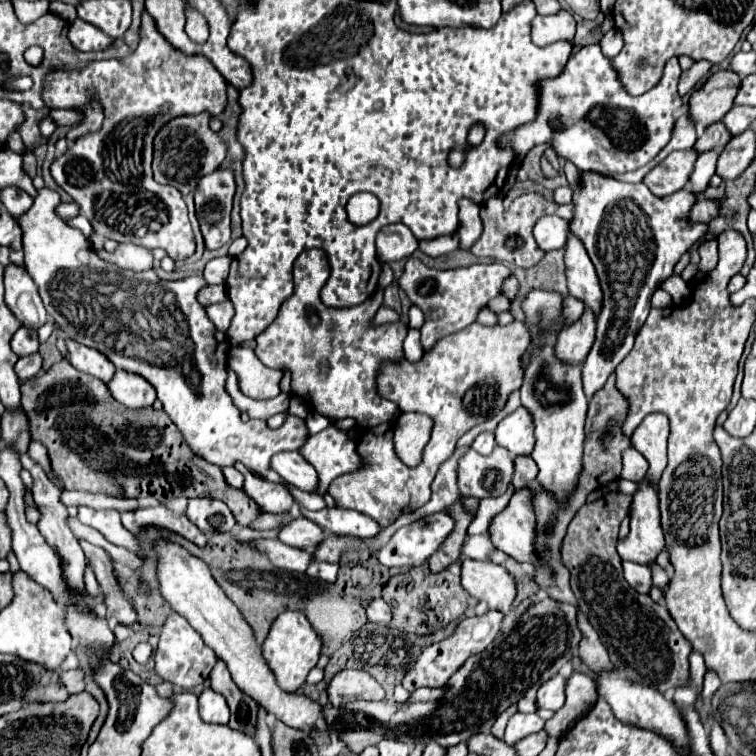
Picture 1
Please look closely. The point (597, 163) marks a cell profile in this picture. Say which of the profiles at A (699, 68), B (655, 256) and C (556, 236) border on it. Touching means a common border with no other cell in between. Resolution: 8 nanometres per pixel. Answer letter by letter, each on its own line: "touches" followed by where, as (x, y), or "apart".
A: touches (677, 85)
B: touches (593, 171)
C: apart

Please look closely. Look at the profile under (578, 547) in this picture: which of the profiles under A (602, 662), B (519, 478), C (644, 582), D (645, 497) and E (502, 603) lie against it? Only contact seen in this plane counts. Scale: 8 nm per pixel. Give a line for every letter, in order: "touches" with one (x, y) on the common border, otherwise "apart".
A: touches (599, 638)
B: apart
C: touches (628, 582)
D: touches (617, 550)
E: apart

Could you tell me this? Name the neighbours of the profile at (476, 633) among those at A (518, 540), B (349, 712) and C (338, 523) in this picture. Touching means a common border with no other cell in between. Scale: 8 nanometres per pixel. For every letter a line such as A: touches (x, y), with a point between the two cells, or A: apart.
A: apart
B: touches (453, 673)
C: apart

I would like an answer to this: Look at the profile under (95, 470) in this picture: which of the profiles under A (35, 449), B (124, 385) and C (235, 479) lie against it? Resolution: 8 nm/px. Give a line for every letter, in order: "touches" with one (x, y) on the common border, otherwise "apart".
A: touches (47, 451)
B: touches (123, 403)
C: touches (227, 483)

